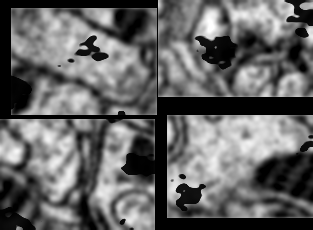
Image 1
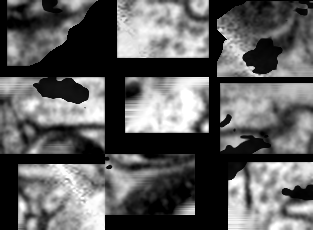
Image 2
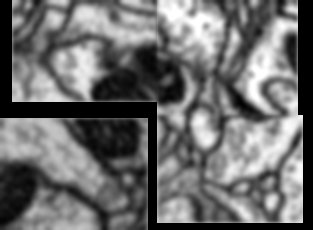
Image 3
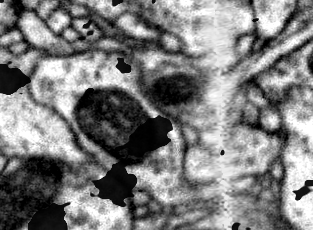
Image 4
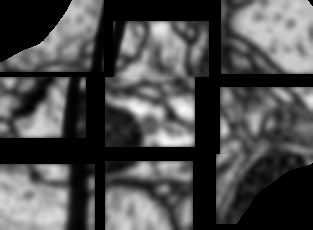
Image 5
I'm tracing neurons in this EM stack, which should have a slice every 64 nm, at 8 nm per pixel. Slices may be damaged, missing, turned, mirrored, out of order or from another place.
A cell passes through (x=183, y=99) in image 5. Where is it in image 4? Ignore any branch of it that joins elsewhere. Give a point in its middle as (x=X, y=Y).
(x=201, y=167)

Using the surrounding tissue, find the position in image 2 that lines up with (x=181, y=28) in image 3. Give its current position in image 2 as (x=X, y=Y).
(x=186, y=28)

